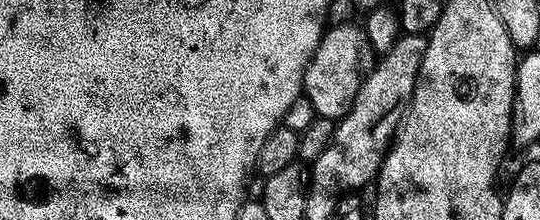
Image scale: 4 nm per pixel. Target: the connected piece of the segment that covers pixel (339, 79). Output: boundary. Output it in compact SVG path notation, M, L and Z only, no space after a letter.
M336 23L328 26L323 33L323 39L317 45L315 56L307 66L303 78L303 95L310 101L316 116L321 119L343 118L353 105L359 87L363 84L365 66L363 58L369 55L369 44L366 34L359 31L351 23Z

